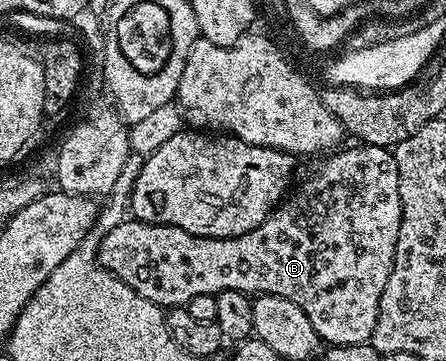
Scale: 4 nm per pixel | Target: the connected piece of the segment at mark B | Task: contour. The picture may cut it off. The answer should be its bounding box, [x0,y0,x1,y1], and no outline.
[96,143,402,345]

